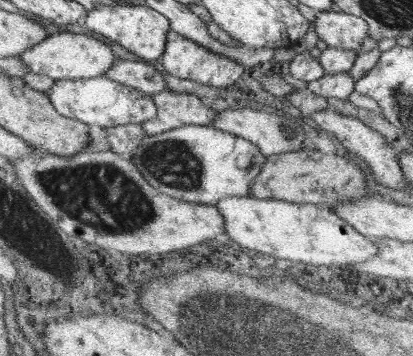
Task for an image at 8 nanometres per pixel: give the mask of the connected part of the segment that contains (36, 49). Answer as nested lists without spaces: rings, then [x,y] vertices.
[[[68,31],[49,35],[44,41],[20,53],[20,59],[28,65],[32,73],[48,75],[54,80],[76,80],[104,76],[115,63],[110,45],[87,34]]]

